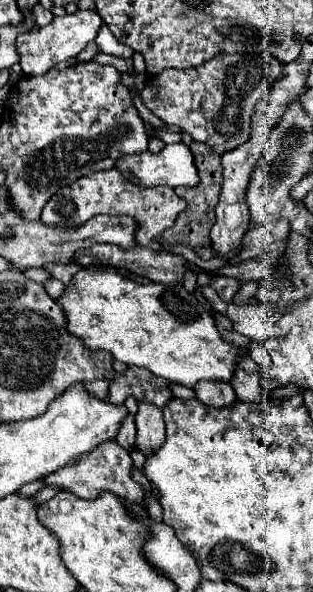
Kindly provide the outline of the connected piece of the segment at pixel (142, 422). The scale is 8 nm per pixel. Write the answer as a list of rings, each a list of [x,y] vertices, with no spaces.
[[[141,401],[139,411],[135,415],[135,425],[137,425],[135,449],[147,455],[153,449],[161,447],[161,443],[165,441],[165,421],[161,407]]]

